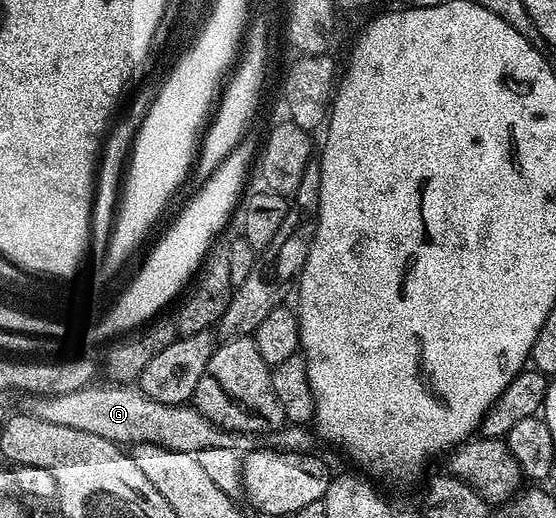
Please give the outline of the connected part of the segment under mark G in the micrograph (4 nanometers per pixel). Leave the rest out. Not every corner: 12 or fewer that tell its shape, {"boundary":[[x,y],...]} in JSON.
{"boundary":[[129,385],[34,398],[28,414],[118,445],[258,448],[196,406]]}

